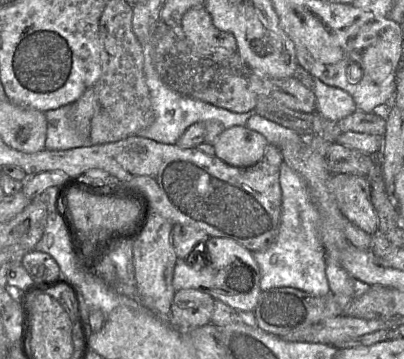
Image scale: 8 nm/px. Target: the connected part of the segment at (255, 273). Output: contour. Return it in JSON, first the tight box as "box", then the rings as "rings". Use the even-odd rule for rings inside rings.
{"box":[173,237,262,312],"rings":[[[209,237],[204,244],[199,245],[204,245],[203,252],[191,253],[187,260],[177,259],[173,276],[175,290],[197,289],[211,295],[215,300],[225,303],[237,312],[252,312],[262,291],[260,269],[253,253],[235,241],[221,237]]]}

